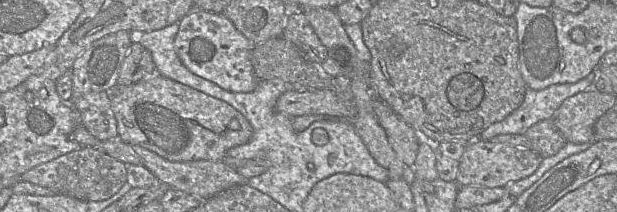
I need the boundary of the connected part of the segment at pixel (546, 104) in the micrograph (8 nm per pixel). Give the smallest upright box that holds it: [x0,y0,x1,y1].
[478,71,595,140]

